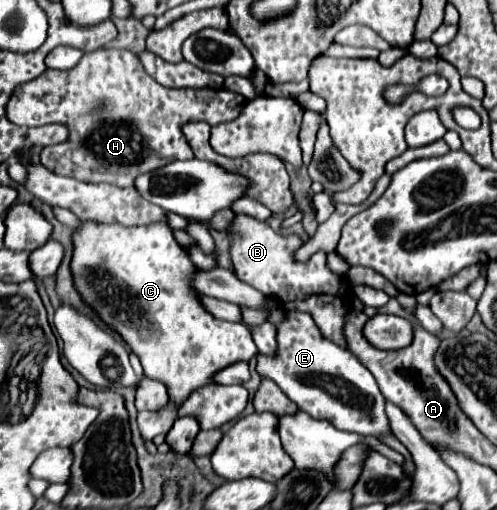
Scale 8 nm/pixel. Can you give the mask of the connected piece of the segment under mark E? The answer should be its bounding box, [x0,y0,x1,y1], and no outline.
[257,311,391,437]

